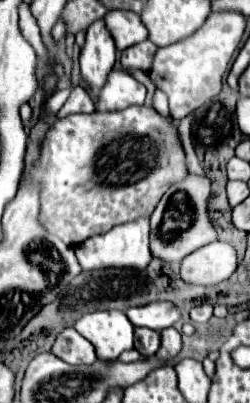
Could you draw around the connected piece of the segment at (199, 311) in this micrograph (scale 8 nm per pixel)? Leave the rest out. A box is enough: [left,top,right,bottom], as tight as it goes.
[190,304,212,322]

